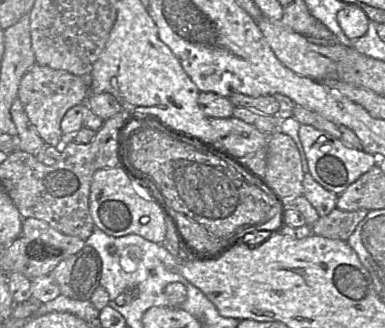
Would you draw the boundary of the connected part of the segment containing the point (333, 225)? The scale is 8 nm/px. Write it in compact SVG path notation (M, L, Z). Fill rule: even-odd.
M333 209L328 215L320 216L311 227L312 234L329 239L347 241L357 225L366 217L369 210L342 211Z

